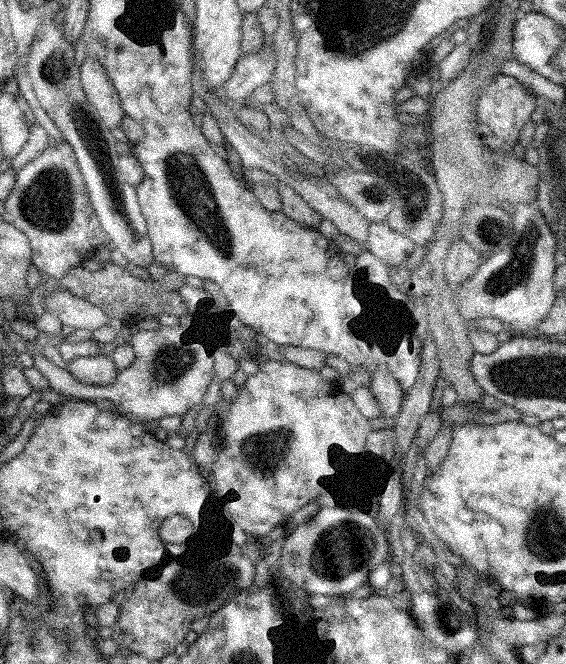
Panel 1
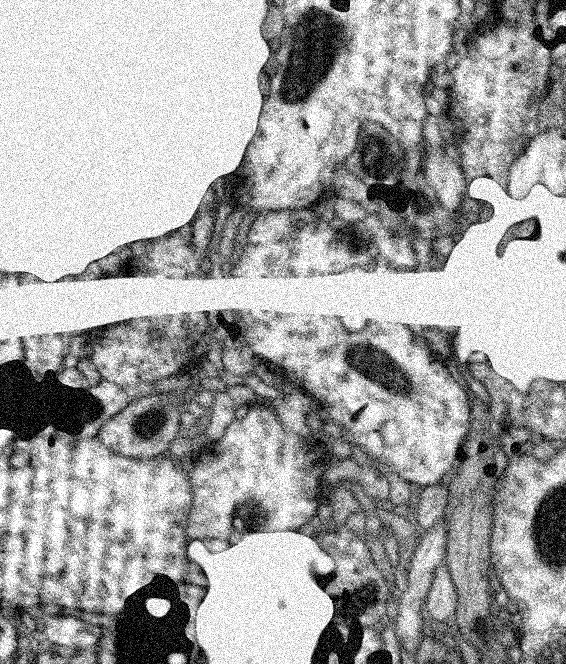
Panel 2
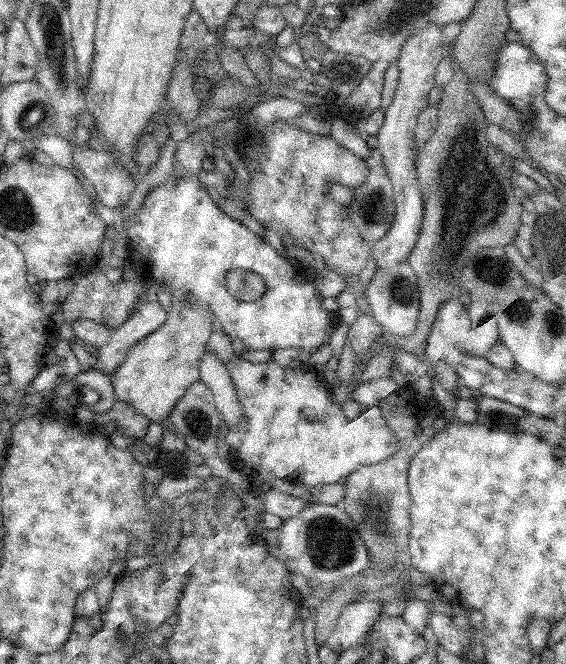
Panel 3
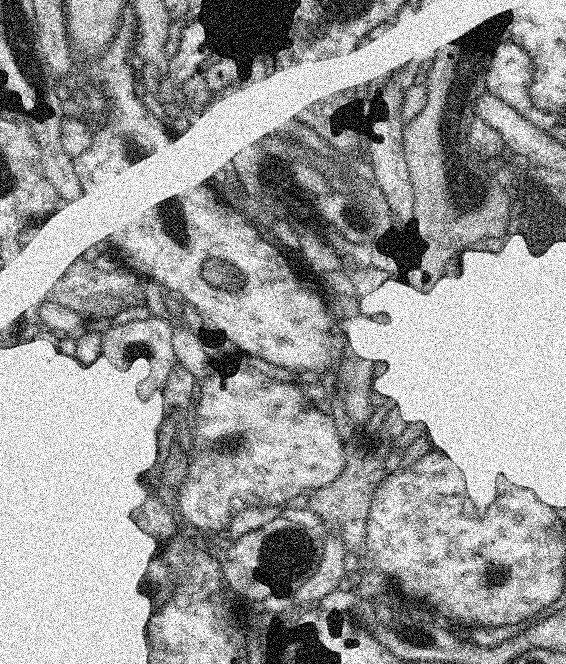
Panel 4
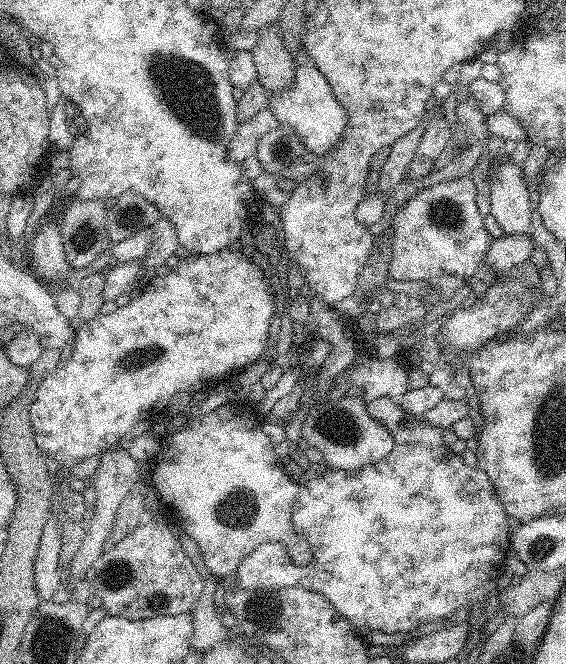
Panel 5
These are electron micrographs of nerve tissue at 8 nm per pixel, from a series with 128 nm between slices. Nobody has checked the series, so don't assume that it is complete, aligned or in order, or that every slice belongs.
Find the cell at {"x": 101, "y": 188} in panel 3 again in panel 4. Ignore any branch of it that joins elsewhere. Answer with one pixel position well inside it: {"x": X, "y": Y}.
{"x": 76, "y": 134}

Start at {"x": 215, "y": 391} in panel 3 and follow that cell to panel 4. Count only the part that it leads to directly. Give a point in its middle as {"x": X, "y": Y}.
{"x": 188, "y": 350}

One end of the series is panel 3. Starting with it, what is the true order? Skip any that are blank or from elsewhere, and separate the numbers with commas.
3, 4, 1, 5, 2

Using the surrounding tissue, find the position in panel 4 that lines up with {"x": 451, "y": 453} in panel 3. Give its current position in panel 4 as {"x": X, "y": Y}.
{"x": 412, "y": 474}

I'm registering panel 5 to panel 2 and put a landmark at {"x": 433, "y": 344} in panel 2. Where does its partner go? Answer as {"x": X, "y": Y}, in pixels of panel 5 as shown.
{"x": 62, "y": 342}

